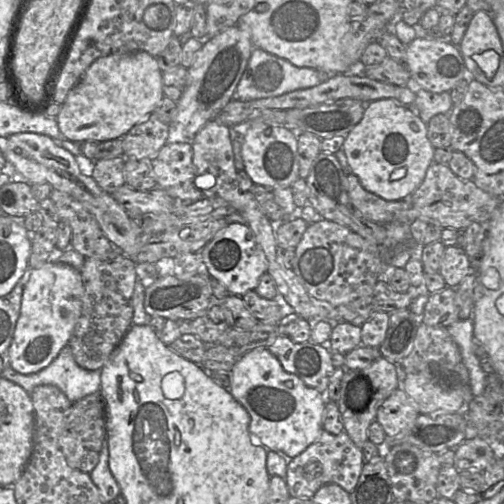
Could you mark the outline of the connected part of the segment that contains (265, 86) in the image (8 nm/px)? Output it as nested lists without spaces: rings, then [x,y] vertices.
[[[253,48],[247,66],[237,85],[234,99],[248,101],[283,95],[299,89],[319,85],[317,70],[296,67],[285,59],[276,57],[259,48]]]

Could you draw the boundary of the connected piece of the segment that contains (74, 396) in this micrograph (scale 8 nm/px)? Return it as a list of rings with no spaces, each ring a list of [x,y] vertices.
[[[68,345],[62,348],[47,367],[33,374],[16,372],[11,367],[8,357],[2,358],[4,366],[1,376],[18,384],[28,393],[39,385],[54,385],[73,403],[85,396],[100,392],[100,371],[80,367]]]

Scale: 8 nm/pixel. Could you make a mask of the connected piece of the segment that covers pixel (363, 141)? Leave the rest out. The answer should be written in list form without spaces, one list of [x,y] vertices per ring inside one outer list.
[[[394,99],[366,104],[362,119],[344,139],[343,151],[363,188],[388,201],[411,196],[434,162],[427,126],[408,106]]]

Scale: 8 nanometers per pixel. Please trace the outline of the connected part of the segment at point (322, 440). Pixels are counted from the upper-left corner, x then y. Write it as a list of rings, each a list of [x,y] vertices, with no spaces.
[[[322,430],[313,444],[292,459],[283,453],[279,454],[288,463],[285,480],[290,496],[310,500],[321,486],[330,483],[339,485],[351,494],[364,465],[362,449],[355,445],[345,431],[333,435]]]

